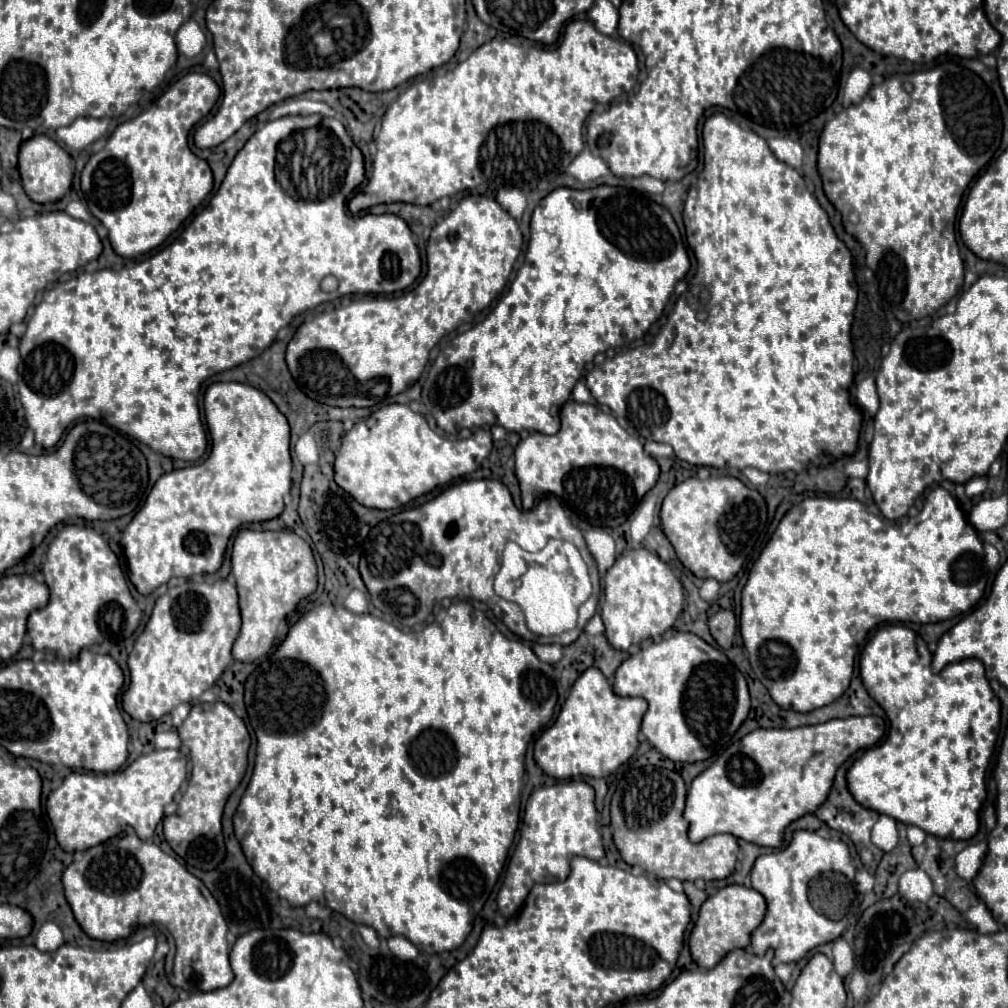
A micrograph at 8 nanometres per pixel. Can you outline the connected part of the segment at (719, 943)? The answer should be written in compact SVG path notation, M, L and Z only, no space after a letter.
M738 884L718 890L702 904L700 916L690 932L692 960L698 964L698 968L704 970L714 968L730 950L746 948L750 944L750 934L762 924L764 916L766 916L766 902L756 890Z

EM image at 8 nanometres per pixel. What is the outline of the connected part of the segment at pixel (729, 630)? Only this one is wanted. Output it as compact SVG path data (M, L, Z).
M720 610L718 614L714 614L708 620L708 626L710 626L710 632L712 632L714 640L718 642L718 646L728 650L732 646L734 634L736 634L736 616L730 610Z

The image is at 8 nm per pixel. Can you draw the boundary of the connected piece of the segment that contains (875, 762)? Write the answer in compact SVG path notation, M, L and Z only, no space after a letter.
M886 624L882 626L870 640L868 644L864 646L862 654L860 654L860 676L862 676L862 682L864 682L864 688L868 690L868 694L884 708L888 720L890 720L890 732L888 732L888 738L884 744L878 744L874 748L868 748L854 764L852 768L848 770L848 788L852 792L852 796L866 808L870 810L876 810L880 814L886 814L886 816L892 816L894 820L900 820L904 824L914 824L918 828L922 828L924 832L928 834L934 834L934 836L946 836L946 838L952 838L952 840L968 840L976 834L978 826L980 826L980 810L982 810L982 804L984 804L984 798L986 798L986 786L984 786L984 772L986 772L986 766L988 766L988 760L992 756L992 748L996 744L996 732L998 732L998 726L1000 726L1000 700L998 696L992 692L990 688L990 682L986 678L986 672L984 672L984 664L980 660L962 660L962 662L954 662L954 664L948 664L942 672L934 674L930 670L930 660L932 660L932 654L926 646L926 642L910 628L906 626L900 626L900 624Z

